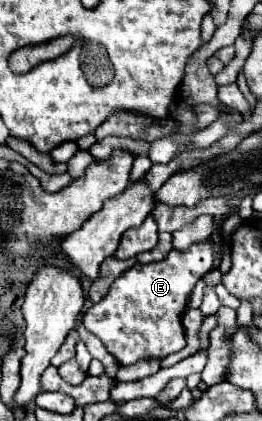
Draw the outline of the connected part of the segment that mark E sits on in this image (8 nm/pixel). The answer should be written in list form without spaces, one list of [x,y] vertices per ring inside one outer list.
[[[212,241],[194,243],[186,251],[172,249],[160,263],[136,263],[130,267],[106,293],[106,297],[94,303],[82,317],[82,325],[94,333],[108,353],[120,365],[132,365],[140,359],[164,359],[186,347],[182,315],[188,305],[188,297],[196,281],[212,269],[214,245]]]

